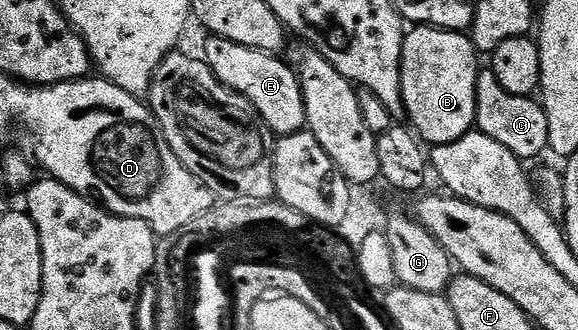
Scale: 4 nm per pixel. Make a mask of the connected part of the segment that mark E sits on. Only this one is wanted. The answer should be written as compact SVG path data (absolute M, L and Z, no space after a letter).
M210 36L207 41L204 53L207 66L216 74L221 84L236 90L241 96L246 96L248 102L256 106L262 123L275 137L291 136L306 128L306 103L302 83L298 81L297 71L291 65L289 68L281 60L281 55L240 46L219 36Z

